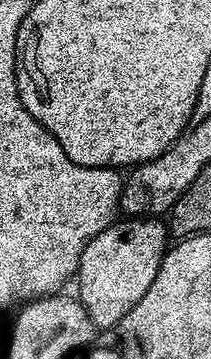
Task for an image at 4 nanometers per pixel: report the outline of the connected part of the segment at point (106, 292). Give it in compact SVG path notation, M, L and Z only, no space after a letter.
M123 217L85 245L77 274L77 298L96 328L118 328L129 309L133 309L133 305L145 297L149 285L153 285L153 277L157 277L157 269L161 269L161 261L169 250L168 228L159 222L155 217Z

